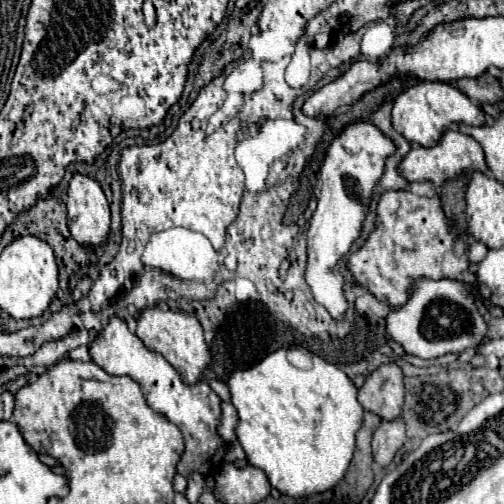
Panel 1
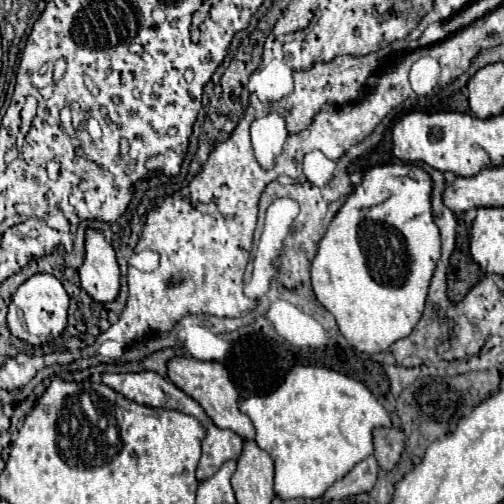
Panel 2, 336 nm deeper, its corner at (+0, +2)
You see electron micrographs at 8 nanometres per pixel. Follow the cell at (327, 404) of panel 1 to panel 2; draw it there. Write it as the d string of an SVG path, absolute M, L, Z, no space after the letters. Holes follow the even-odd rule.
M296 364L288 370L284 382L266 396L250 396L240 404L240 412L248 414L256 428L256 444L266 450L276 464L274 492L282 500L290 498L320 498L334 482L344 478L352 466L374 452L372 428L390 426L390 416L370 390L336 370L324 366Z

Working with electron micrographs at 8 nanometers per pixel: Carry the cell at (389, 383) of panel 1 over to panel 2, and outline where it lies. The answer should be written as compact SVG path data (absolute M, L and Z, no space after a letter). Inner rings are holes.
M384 426L384 428L376 428L372 432L374 436L374 456L380 464L380 468L392 470L396 466L396 462L400 460L400 452L404 448L404 432L402 428L396 426Z

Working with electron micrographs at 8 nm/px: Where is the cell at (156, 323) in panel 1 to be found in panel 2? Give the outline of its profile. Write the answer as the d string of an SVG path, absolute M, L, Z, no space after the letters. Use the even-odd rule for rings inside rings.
M174 356L168 360L168 378L190 398L194 398L204 412L214 420L218 428L228 428L234 430L238 436L244 440L254 438L254 426L246 414L238 410L238 390L234 388L226 368L220 362L204 362L196 358L184 358L184 356Z

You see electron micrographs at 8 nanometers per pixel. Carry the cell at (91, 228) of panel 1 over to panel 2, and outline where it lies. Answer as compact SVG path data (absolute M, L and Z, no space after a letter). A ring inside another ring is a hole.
M86 230L86 254L80 266L82 288L96 302L110 302L120 290L120 268L116 252L102 230Z

